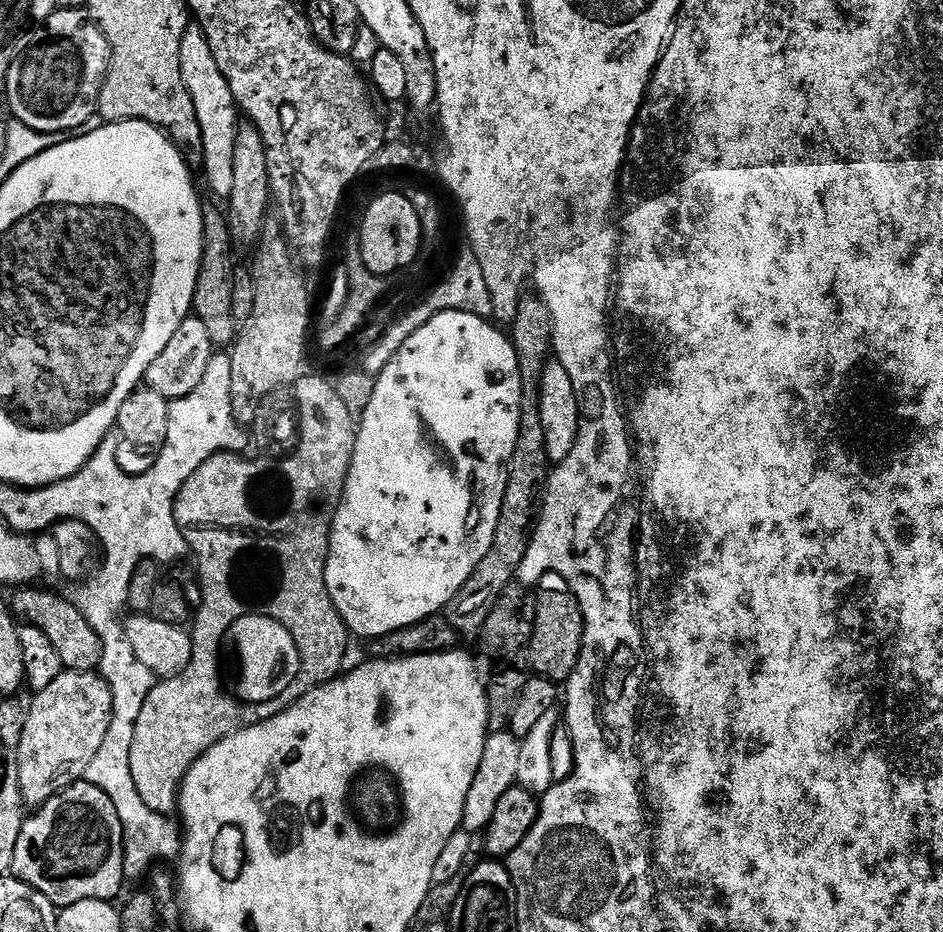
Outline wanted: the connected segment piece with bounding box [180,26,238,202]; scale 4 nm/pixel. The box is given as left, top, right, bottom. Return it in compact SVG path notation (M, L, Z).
M189 26L182 38L182 82L194 102L194 114L198 114L198 126L202 126L202 154L204 163L202 173L208 188L220 199L227 201L234 183L234 138L238 127L238 109L234 94L230 94L230 86L226 78L222 78L222 70L218 70L218 62L214 62L214 54L210 50L210 42L199 26Z

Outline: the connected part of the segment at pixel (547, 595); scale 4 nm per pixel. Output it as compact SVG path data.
M548 572L540 580L538 591L535 593L536 617L532 627L532 641L528 643L526 657L532 663L532 672L553 682L567 682L572 676L574 666L580 657L582 642L584 641L584 615L578 606L578 598L566 586L566 578L557 572Z

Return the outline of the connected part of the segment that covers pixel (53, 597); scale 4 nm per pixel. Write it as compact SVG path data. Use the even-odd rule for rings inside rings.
M24 586L10 596L10 607L13 617L19 618L25 625L42 630L50 642L54 642L54 650L62 658L65 669L70 672L96 672L104 651L98 634L86 622L82 610L72 604L67 595L59 596L56 592L47 592L44 586Z

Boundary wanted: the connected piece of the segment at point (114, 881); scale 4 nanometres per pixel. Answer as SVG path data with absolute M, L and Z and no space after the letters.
M87 782L71 784L54 798L40 805L25 819L18 834L18 846L14 846L11 875L26 882L43 894L57 909L69 908L87 900L115 901L116 895L126 885L124 874L124 827L114 810L114 802Z

